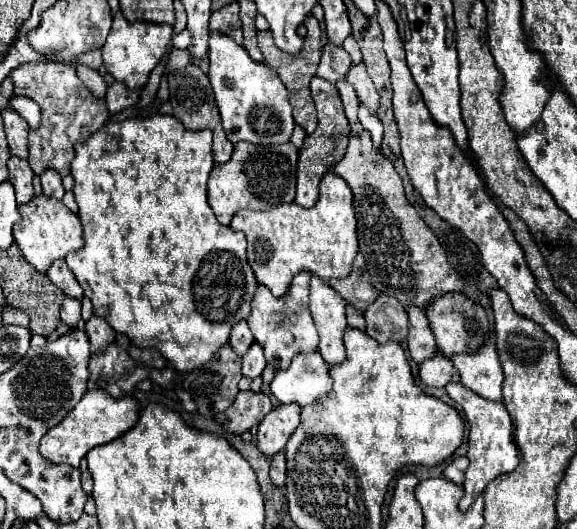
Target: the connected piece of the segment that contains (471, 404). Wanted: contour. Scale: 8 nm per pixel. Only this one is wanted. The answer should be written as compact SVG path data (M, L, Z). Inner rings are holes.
M450 382L446 386L446 392L454 402L458 402L464 408L464 416L470 424L470 436L468 436L468 460L470 466L466 470L466 480L462 484L464 496L460 500L460 510L468 510L468 506L480 496L486 488L486 484L500 476L508 474L518 466L518 448L512 440L512 418L502 402L488 402L486 398L480 398L476 392L460 386L460 382Z

